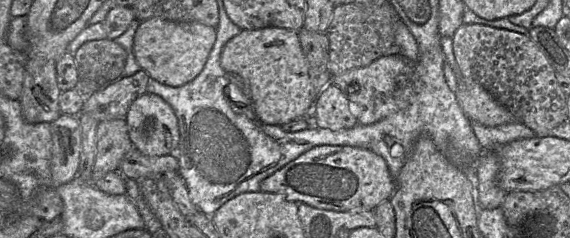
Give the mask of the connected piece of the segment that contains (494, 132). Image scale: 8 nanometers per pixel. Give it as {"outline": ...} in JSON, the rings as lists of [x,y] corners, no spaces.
{"outline":[[[519,121],[499,126],[485,126],[472,122],[473,130],[483,150],[495,150],[499,146],[519,139],[538,136],[532,129]]]}

